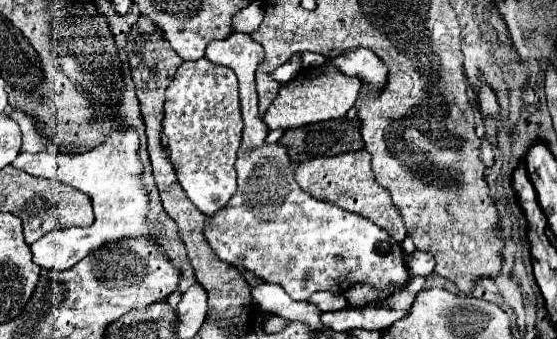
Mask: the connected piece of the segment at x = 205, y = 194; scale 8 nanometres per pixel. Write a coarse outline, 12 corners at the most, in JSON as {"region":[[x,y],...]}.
{"region":[[182,63],[162,127],[182,189],[214,217],[236,193],[236,73]]}

